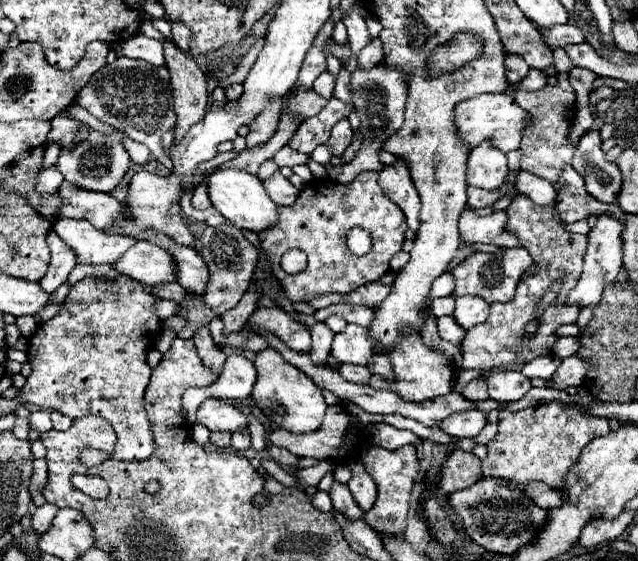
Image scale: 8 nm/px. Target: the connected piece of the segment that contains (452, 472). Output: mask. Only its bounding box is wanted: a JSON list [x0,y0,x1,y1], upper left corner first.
[439,450,481,494]

